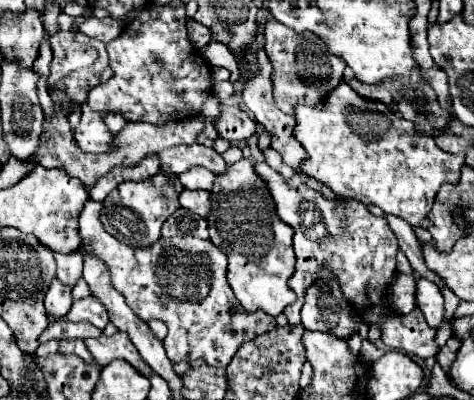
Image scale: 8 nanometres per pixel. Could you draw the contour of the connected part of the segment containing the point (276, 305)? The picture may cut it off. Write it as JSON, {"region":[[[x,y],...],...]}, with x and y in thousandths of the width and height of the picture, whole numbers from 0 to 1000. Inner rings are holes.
{"region":[[[521,398],[483,413],[483,433],[475,433],[475,443],[458,443],[445,508],[445,538],[437,543],[441,588],[449,613],[483,643],[479,703],[500,753],[525,783],[546,773],[572,793],[593,788],[597,773],[627,748],[618,723],[605,713],[622,673],[614,618],[618,573],[584,543],[568,478],[551,463],[551,448],[534,433],[534,413]]]}

